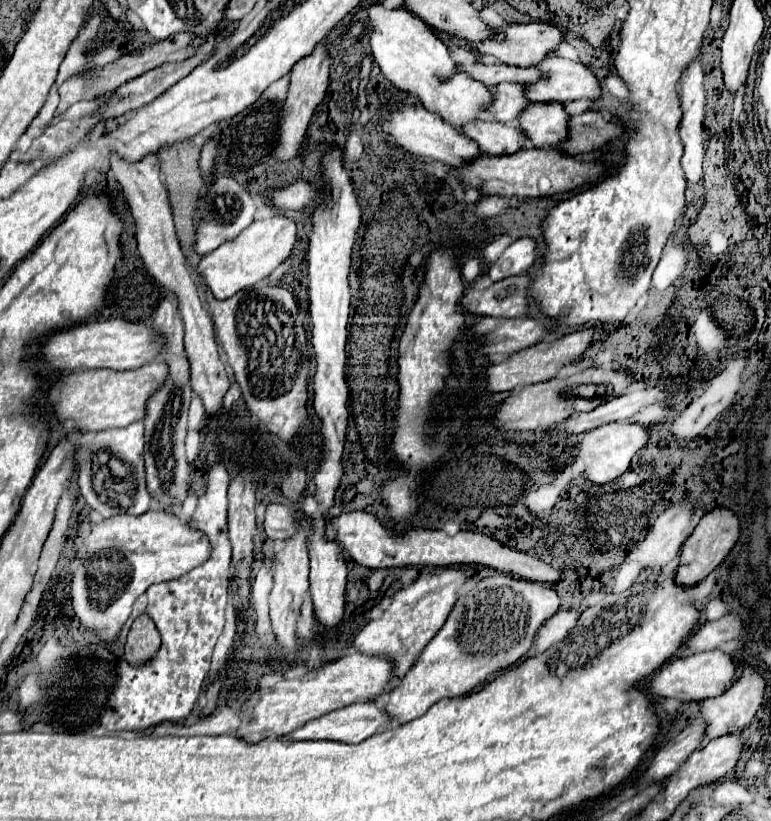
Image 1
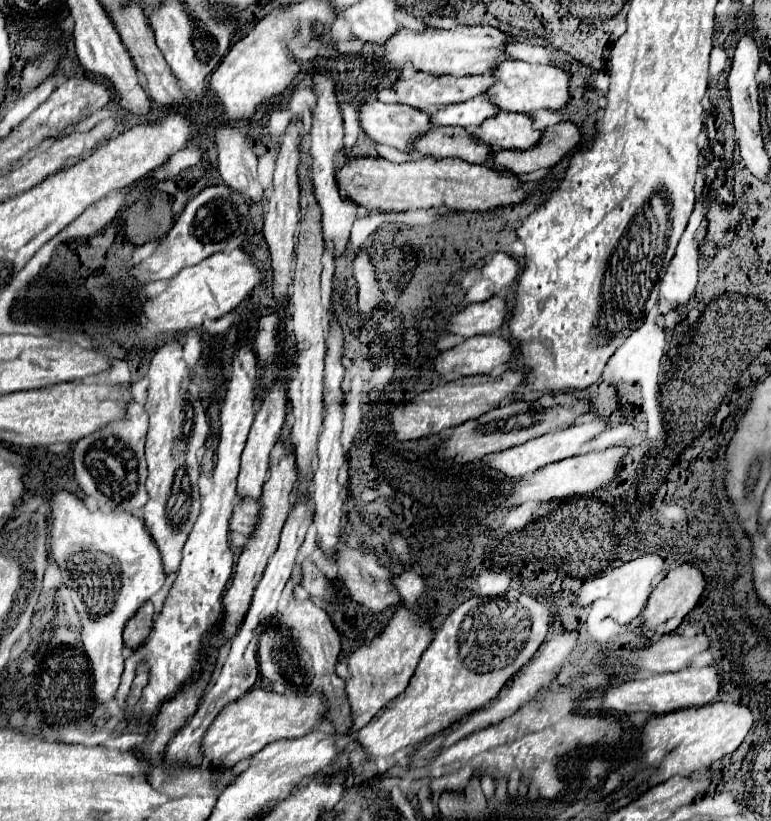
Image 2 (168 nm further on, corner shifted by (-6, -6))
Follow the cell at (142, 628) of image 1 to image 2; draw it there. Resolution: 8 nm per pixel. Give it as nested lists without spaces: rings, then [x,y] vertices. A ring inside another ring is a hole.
[[[147,601],[127,623],[125,631],[123,631],[123,639],[125,639],[125,645],[133,651],[137,651],[151,635],[153,631],[153,617],[155,617],[155,611],[153,611],[153,603]]]

